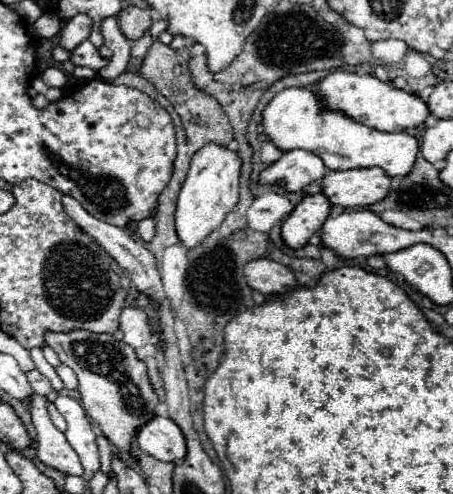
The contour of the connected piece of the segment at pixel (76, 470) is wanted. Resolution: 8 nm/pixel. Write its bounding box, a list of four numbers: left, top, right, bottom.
[30,395,84,475]

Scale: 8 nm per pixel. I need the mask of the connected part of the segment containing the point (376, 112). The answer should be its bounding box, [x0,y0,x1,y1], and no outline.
[318,69,430,131]

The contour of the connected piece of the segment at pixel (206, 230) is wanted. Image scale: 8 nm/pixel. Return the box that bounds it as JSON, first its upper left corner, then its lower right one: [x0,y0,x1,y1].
[176,143,242,249]

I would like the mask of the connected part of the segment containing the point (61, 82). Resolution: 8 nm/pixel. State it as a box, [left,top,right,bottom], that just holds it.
[42,67,66,87]

